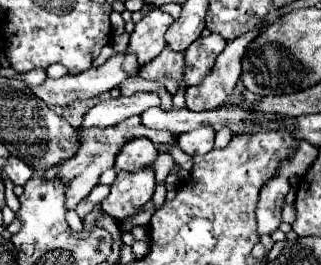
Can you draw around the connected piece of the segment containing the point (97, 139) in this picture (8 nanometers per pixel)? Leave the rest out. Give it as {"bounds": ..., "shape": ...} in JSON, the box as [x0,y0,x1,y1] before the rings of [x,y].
{"bounds":[52,116,176,210],"shape":[[[132,116],[116,126],[112,126],[112,130],[104,130],[104,134],[92,134],[92,130],[88,130],[88,134],[84,134],[84,138],[80,140],[80,150],[74,154],[74,158],[62,162],[60,170],[52,170],[52,174],[60,174],[60,178],[64,178],[64,182],[68,182],[68,200],[66,206],[72,210],[78,206],[80,198],[86,198],[88,192],[92,190],[92,186],[98,184],[98,178],[104,170],[112,168],[112,158],[116,156],[116,150],[120,150],[120,146],[124,144],[124,138],[134,138],[134,136],[146,136],[150,138],[154,144],[176,144],[172,134],[166,130],[150,130],[144,128],[138,116]]]}

